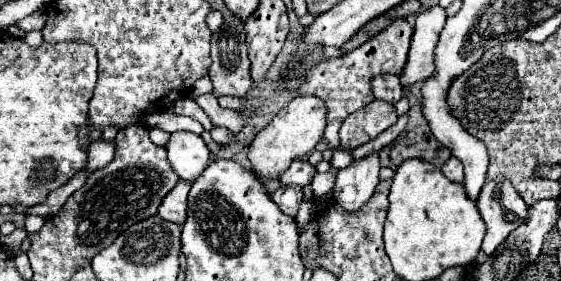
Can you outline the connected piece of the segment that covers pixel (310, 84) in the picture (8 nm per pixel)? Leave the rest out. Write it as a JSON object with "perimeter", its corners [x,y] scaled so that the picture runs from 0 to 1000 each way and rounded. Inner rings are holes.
{"perimeter":[[[725,71],[697,78],[686,107],[658,135],[651,157],[643,157],[636,178],[619,185],[601,206],[583,206],[572,221],[561,221],[540,270],[529,285],[537,292],[529,313],[529,335],[554,335],[579,363],[583,377],[583,434],[594,427],[615,427],[622,406],[629,406],[640,384],[651,384],[658,363],[665,363],[665,320],[661,285],[672,263],[715,263],[725,228],[725,185],[733,149],[736,100]]]}

